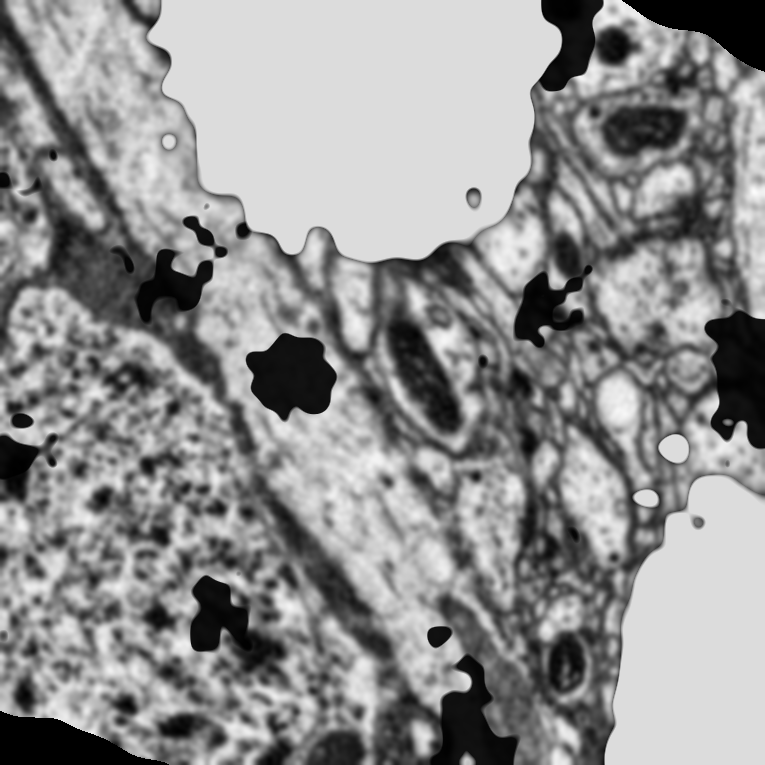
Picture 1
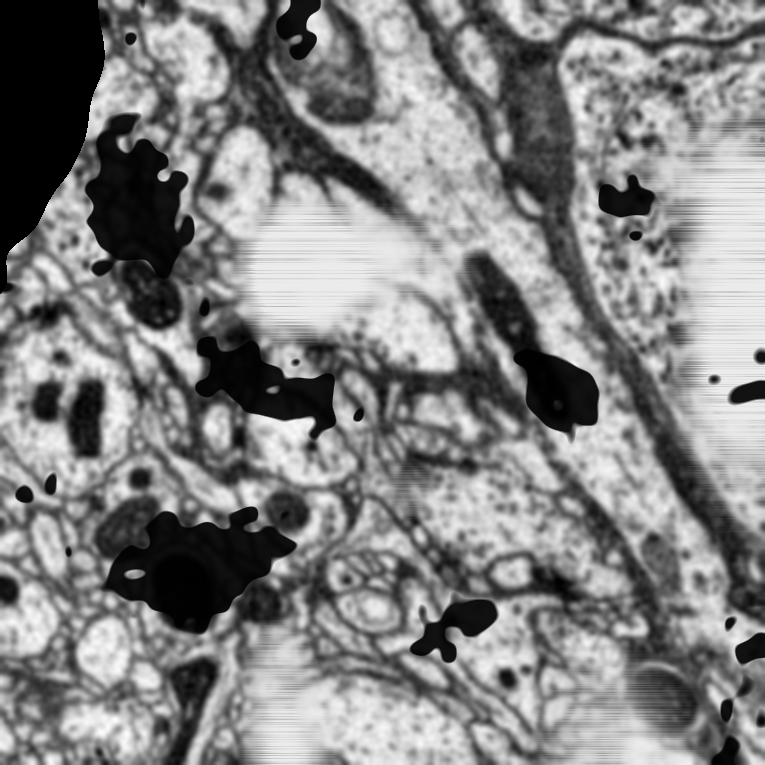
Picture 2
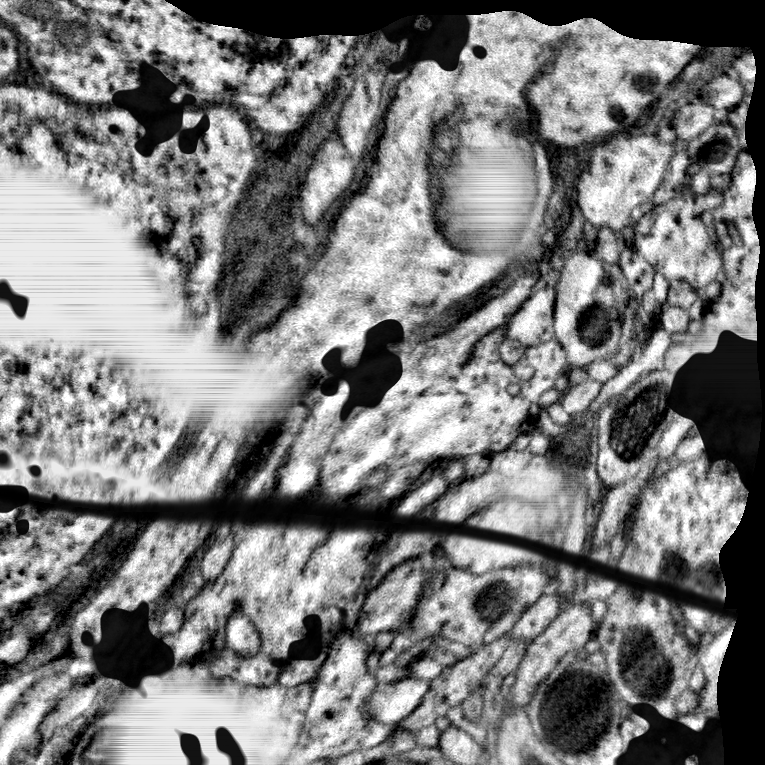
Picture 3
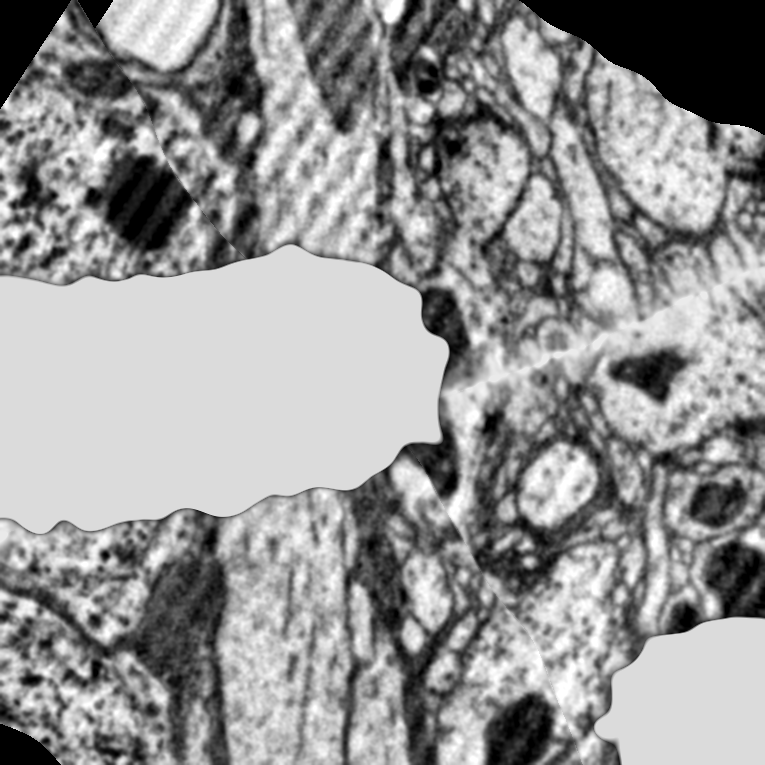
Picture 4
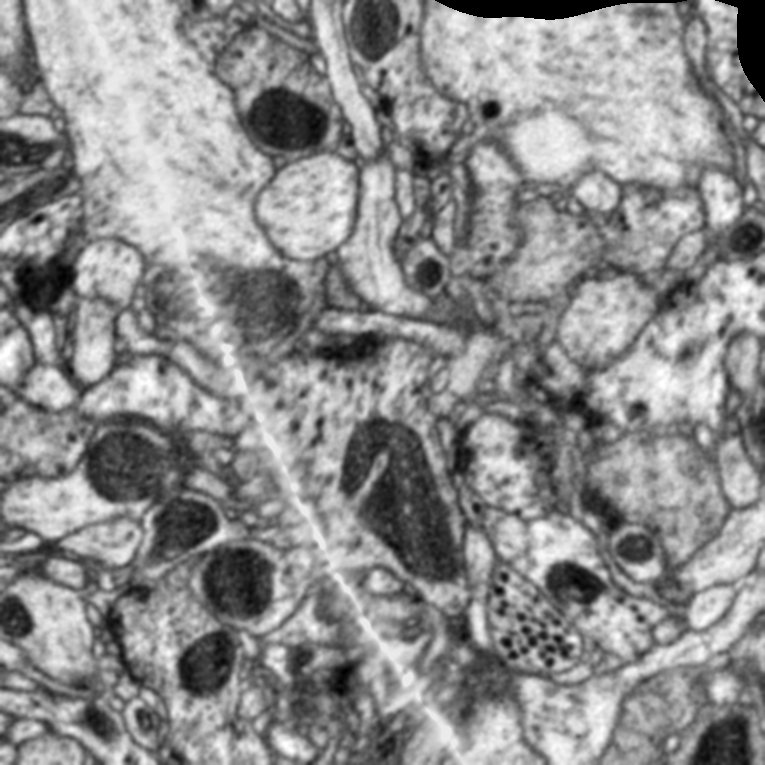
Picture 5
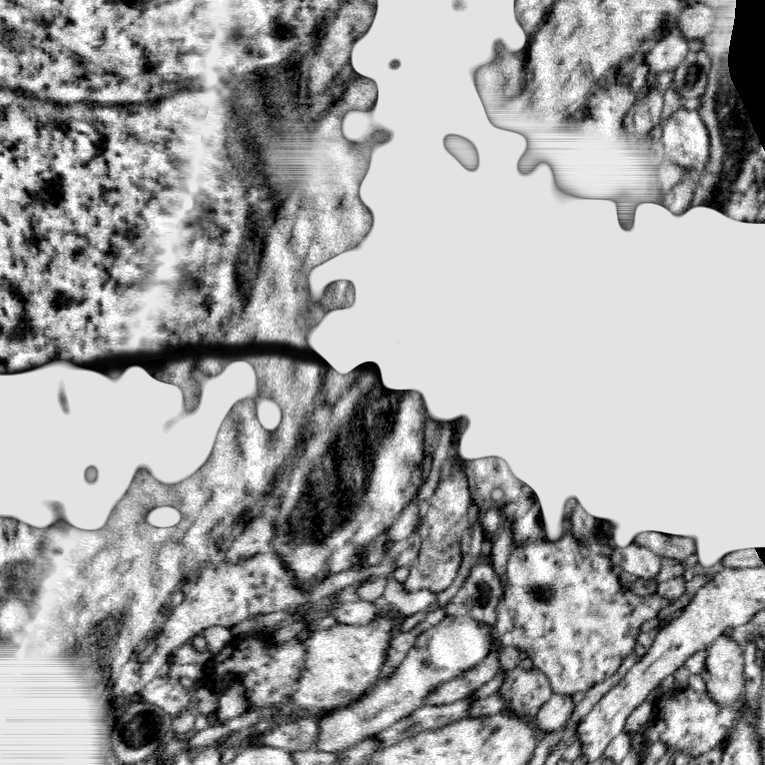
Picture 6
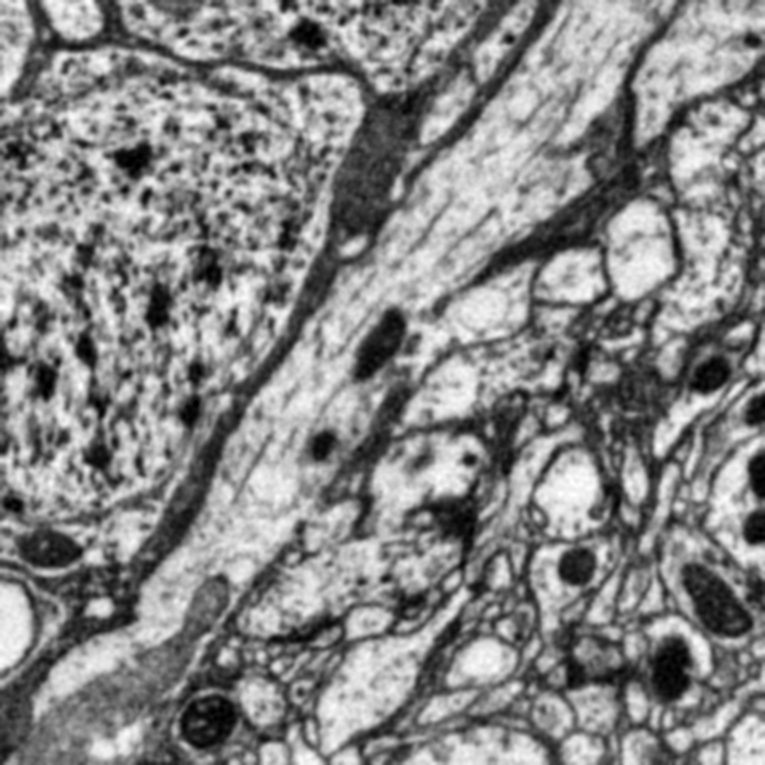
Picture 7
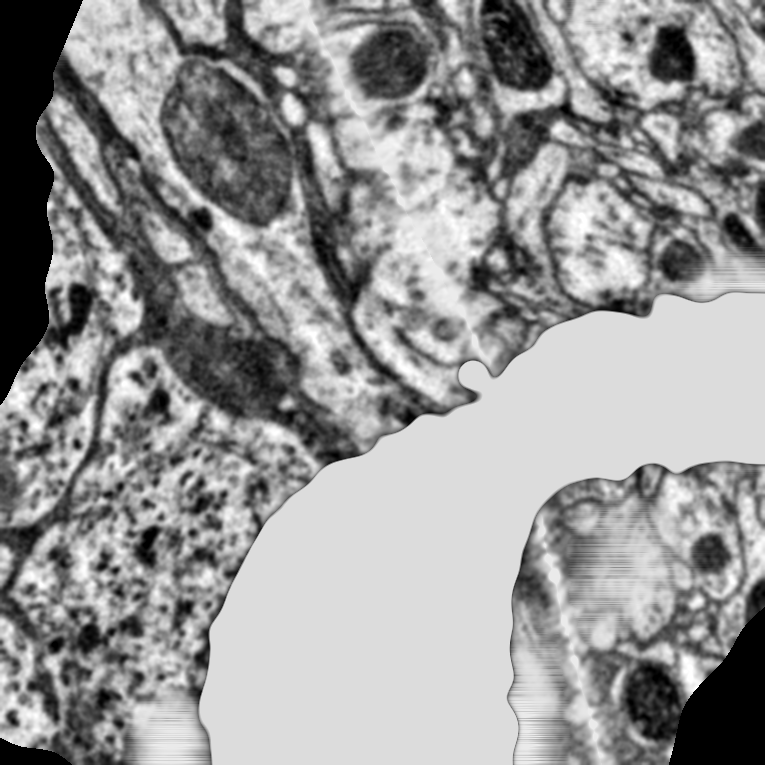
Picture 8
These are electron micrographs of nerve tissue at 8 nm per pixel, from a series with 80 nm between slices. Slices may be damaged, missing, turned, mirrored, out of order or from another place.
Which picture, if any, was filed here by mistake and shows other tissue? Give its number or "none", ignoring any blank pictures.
5

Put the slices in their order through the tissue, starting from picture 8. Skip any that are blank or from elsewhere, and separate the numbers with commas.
8, 3, 2, 7, 1, 6, 4

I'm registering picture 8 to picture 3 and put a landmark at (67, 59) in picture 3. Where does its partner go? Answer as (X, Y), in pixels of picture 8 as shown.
(19, 511)

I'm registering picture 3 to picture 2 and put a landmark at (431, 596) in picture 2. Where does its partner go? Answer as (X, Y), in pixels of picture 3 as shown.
(319, 686)

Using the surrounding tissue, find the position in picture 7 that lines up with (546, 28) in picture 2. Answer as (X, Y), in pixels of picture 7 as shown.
(390, 76)

